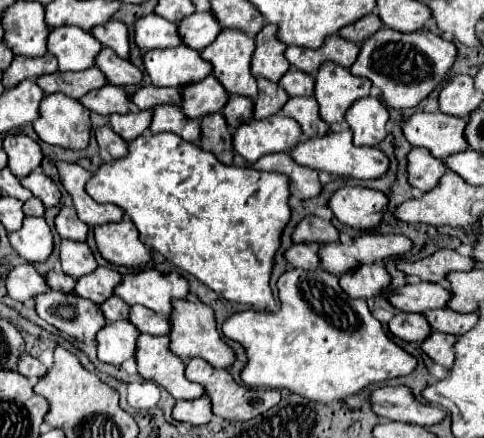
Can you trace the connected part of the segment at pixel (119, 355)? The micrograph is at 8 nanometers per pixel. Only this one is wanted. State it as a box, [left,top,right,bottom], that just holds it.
[97,320,139,366]

